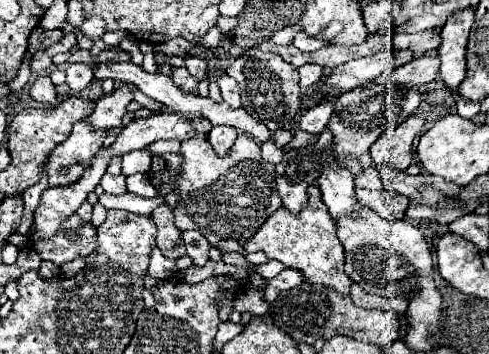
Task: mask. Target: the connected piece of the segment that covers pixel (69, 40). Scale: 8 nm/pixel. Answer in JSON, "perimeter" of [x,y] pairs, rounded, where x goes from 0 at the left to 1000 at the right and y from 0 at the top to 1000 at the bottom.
{"perimeter":[[[137,93],[125,121],[100,133],[100,150],[104,150],[104,155],[117,155],[117,150],[125,150],[125,144],[141,144],[149,127],[153,127],[153,99],[149,99],[149,93]]]}

